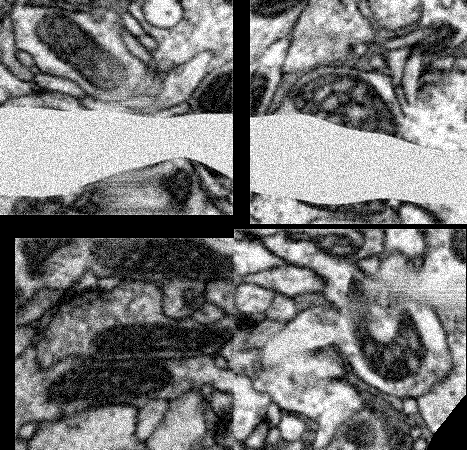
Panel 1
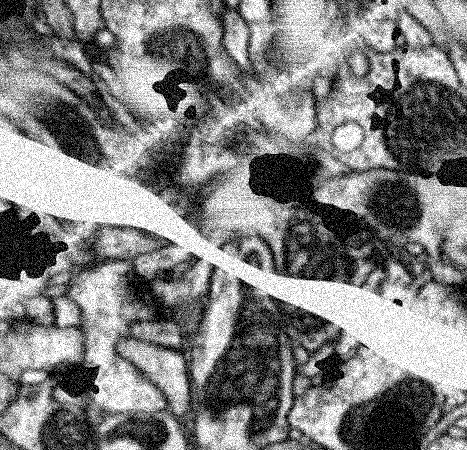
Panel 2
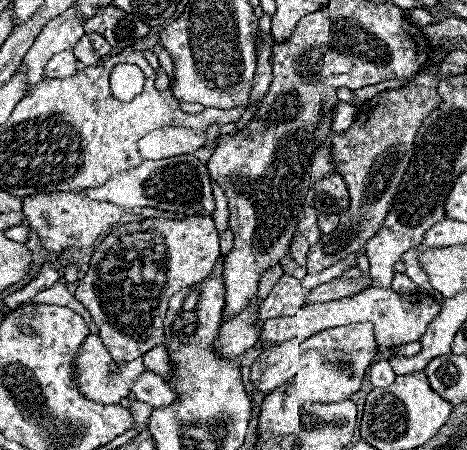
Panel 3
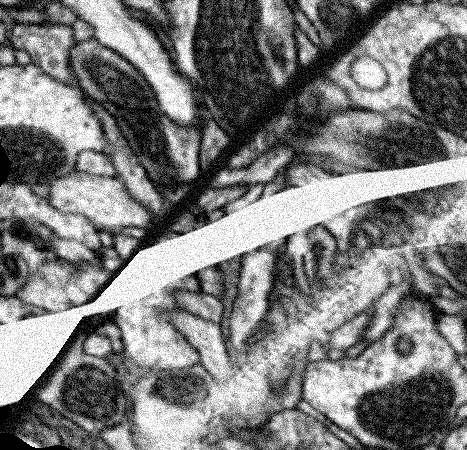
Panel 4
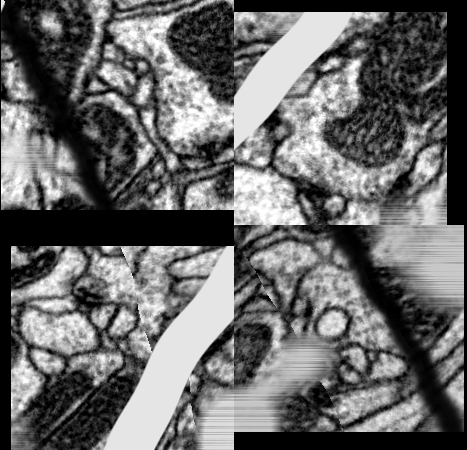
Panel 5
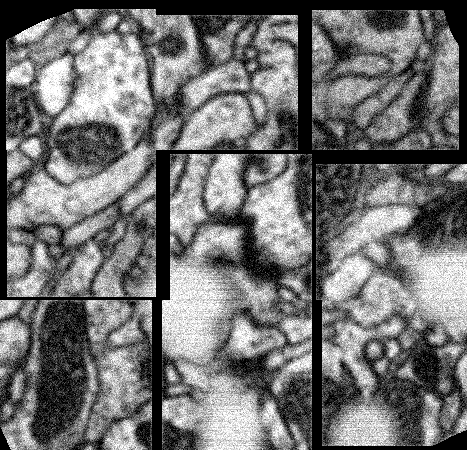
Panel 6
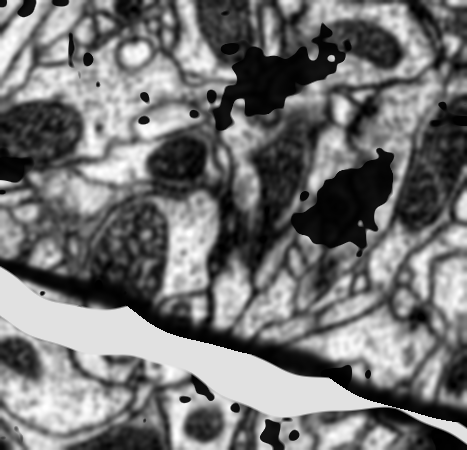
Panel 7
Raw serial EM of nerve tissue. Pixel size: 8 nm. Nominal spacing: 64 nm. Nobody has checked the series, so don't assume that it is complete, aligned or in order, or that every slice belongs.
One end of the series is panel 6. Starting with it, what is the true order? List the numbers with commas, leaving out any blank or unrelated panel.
6, 7, 3, 1, 5, 2, 4

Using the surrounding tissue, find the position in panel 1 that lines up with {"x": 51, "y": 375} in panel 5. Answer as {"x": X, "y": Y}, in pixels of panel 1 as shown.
{"x": 141, "y": 401}

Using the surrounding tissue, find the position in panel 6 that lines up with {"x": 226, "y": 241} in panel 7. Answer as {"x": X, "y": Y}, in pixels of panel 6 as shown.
{"x": 248, "y": 235}

